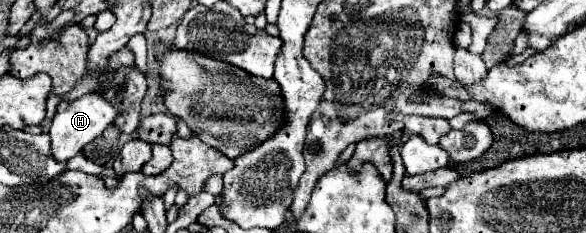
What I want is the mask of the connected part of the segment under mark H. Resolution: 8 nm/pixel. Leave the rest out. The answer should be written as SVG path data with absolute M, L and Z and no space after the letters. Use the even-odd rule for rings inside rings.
M87 93L85 97L67 101L63 99L57 107L53 125L49 129L51 135L51 153L57 161L69 161L71 157L75 157L77 153L81 153L81 149L91 143L95 137L99 137L119 115L121 111L117 107L113 107L109 101L105 101L101 95L97 93Z

